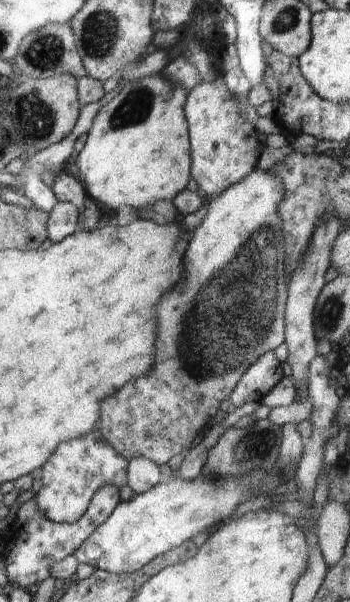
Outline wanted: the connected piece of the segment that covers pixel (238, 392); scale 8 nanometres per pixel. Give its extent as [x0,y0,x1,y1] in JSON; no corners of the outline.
[229,351,285,408]

